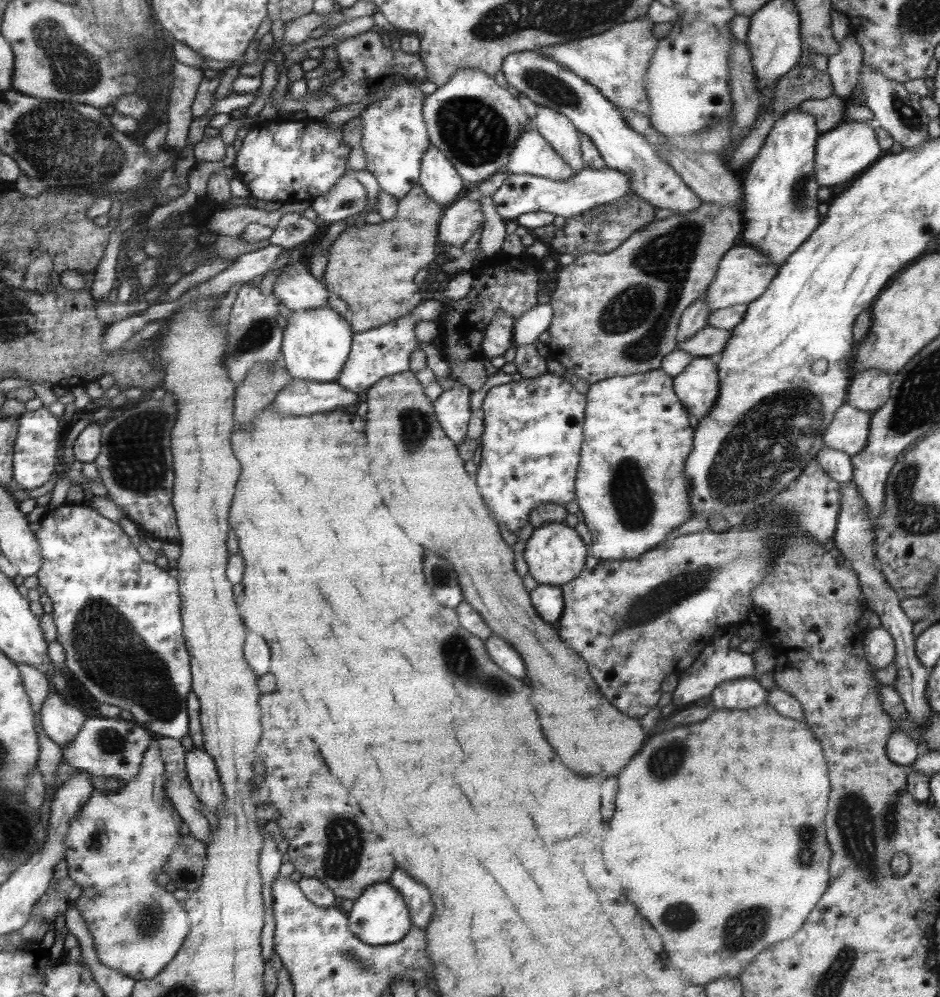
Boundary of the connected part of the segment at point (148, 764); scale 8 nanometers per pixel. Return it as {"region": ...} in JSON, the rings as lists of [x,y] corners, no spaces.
{"region":[[[153,736],[148,750],[145,750],[136,779],[126,784],[120,792],[94,792],[81,813],[71,822],[67,833],[65,861],[68,876],[82,888],[83,892],[76,900],[77,910],[83,914],[93,933],[99,960],[134,981],[147,980],[159,974],[176,956],[189,930],[184,906],[153,882],[173,852],[173,846],[177,846],[182,836],[177,830],[183,824],[168,794],[164,792],[164,762],[156,740],[157,737]]]}

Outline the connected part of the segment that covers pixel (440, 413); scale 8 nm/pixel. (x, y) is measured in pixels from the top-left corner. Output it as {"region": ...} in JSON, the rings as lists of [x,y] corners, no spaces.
{"region":[[[450,374],[448,379],[451,385],[442,390],[437,400],[433,402],[433,407],[444,433],[456,443],[456,446],[460,446],[461,441],[467,436],[468,420],[471,416],[469,405],[471,391],[457,379],[453,379]]]}

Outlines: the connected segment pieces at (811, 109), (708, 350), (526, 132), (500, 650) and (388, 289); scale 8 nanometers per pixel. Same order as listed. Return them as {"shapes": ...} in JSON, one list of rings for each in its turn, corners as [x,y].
{"shapes":[[[[832,94],[824,99],[803,101],[797,107],[816,117],[818,131],[827,132],[845,122],[847,102]]],[[[701,328],[692,338],[680,342],[676,346],[692,357],[709,357],[714,359],[721,350],[728,345],[728,339],[732,337],[729,330],[718,330],[717,328]]],[[[533,123],[521,130],[521,136],[517,137],[517,144],[513,145],[512,156],[504,170],[507,174],[535,175],[555,181],[567,180],[576,172],[537,133]]],[[[491,634],[484,639],[484,646],[487,648],[492,661],[501,667],[501,670],[512,675],[513,678],[525,679],[527,667],[524,665],[524,660],[520,654],[517,654],[517,650],[513,650],[513,646],[509,642]]],[[[417,184],[404,197],[397,200],[395,215],[382,224],[347,225],[339,237],[329,247],[329,258],[327,268],[324,268],[323,285],[327,290],[337,295],[348,309],[347,320],[353,333],[361,333],[373,328],[382,326],[391,321],[416,310],[425,300],[421,300],[421,294],[417,289],[419,268],[427,266],[433,256],[441,254],[437,250],[437,230],[440,229],[441,215],[445,212],[446,206],[433,202],[424,192],[424,188]]]]}

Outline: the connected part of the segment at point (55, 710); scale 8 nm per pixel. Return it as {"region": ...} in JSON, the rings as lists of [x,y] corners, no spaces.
{"region":[[[51,690],[43,702],[40,720],[42,730],[63,749],[81,733],[88,718],[83,710],[67,704],[61,693]]]}

